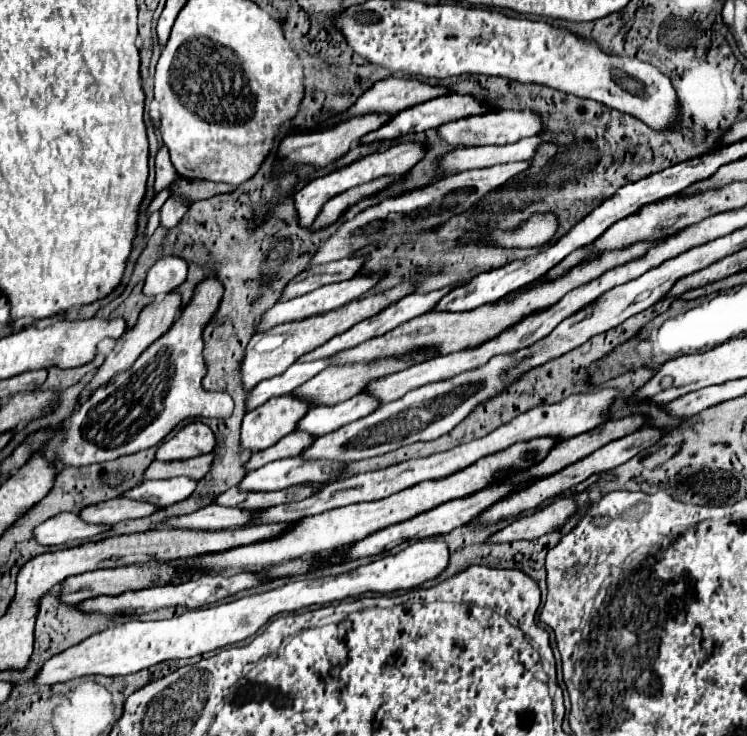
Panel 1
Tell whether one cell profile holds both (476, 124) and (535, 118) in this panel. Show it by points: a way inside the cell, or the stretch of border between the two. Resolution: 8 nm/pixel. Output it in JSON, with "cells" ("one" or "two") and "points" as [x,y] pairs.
{"cells":"one","points":[[505,120]]}

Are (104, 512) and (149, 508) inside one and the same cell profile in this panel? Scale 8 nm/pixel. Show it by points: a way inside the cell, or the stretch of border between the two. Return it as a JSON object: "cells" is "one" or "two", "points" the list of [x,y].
{"cells":"one","points":[[126,509]]}

